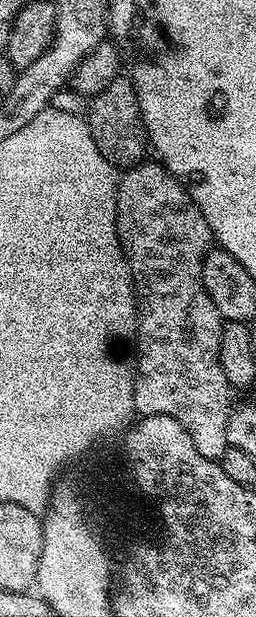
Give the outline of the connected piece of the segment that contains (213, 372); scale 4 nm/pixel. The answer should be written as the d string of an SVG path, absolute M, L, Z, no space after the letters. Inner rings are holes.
M148 159L119 174L116 230L124 258L128 260L128 269L132 272L138 302L134 338L136 412L146 417L170 415L178 419L190 439L194 439L198 452L206 455L206 459L219 461L229 448L226 427L234 393L220 362L220 340L225 322L210 295L206 295L206 287L202 283L202 263L214 245L210 227L194 199L190 199L185 185L163 164Z

